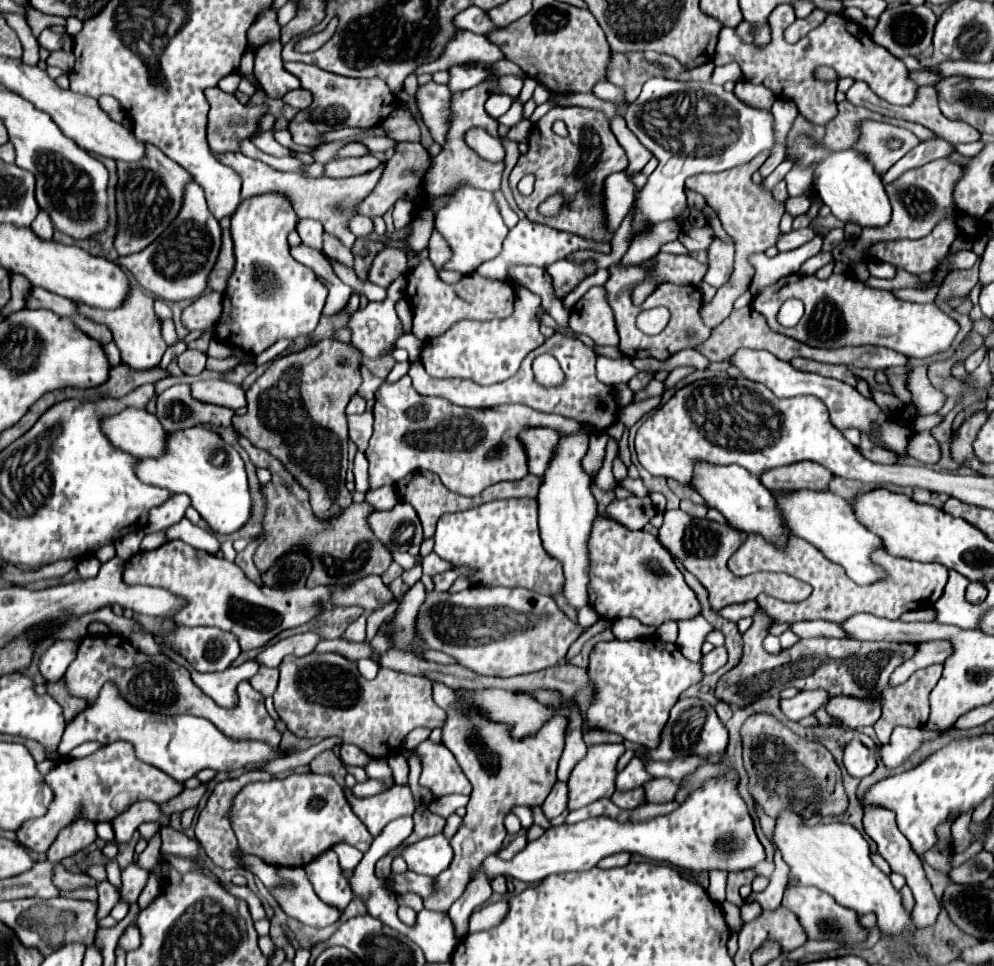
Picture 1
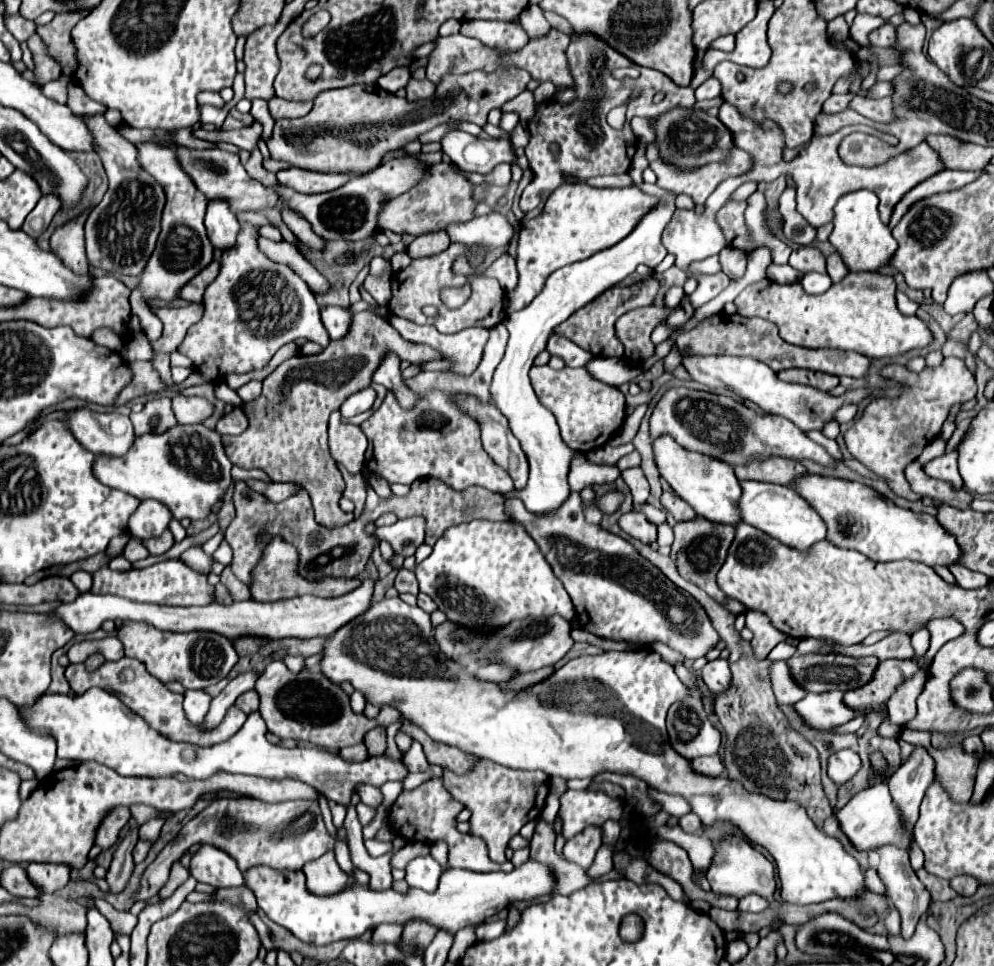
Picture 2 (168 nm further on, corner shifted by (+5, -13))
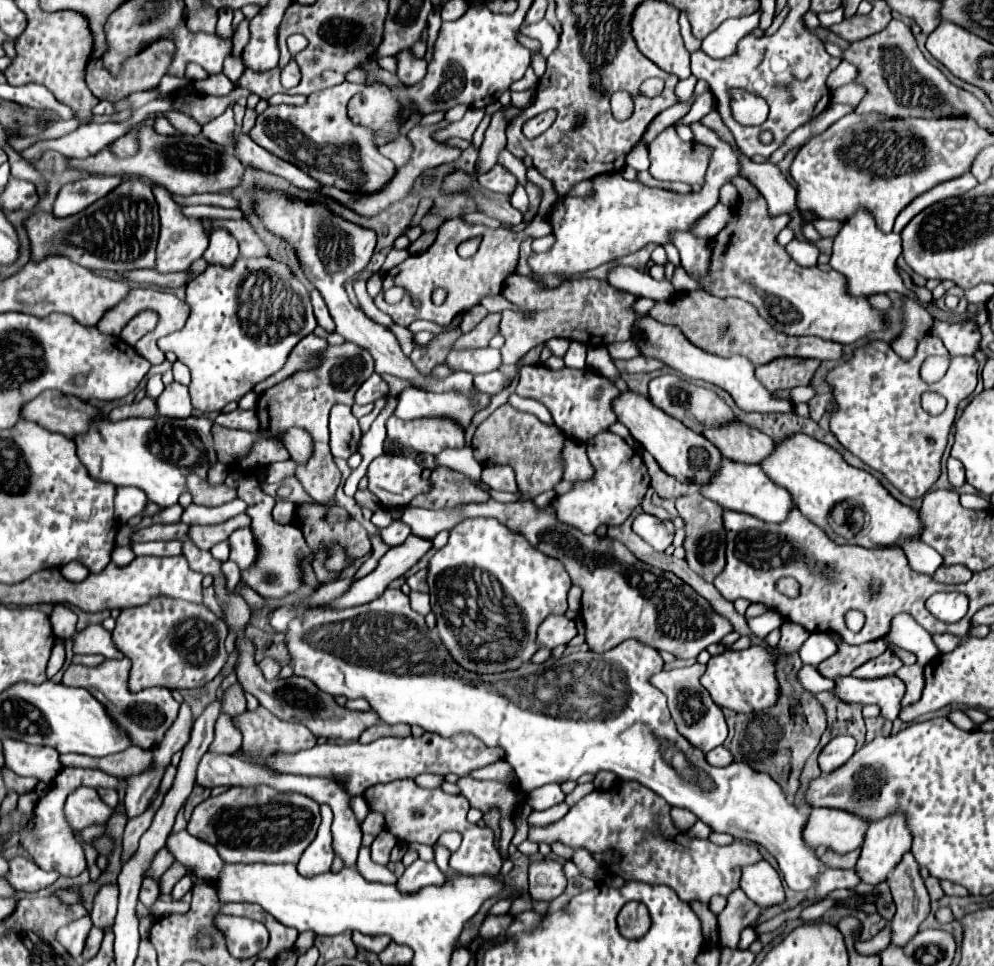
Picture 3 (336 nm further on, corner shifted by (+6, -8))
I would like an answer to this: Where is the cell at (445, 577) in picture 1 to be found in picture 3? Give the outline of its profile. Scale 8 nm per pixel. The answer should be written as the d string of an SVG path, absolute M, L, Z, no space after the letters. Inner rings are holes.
M411 592L409 594L411 598L411 608L423 616L427 616L431 612L431 606L429 606L429 596L427 594L421 594L421 592Z

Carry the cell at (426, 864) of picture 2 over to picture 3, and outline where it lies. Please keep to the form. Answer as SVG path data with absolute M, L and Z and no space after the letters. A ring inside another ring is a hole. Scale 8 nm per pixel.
M415 860L397 880L397 888L401 892L417 892L425 886L441 886L441 882L445 882L445 874L437 868L435 862Z

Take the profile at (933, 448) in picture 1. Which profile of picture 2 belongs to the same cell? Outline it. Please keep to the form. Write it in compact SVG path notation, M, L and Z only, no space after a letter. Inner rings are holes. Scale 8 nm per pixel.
M958 449L928 461L924 465L924 471L926 471L926 475L930 475L934 479L946 479L946 481L950 481L956 489L964 487L962 485L962 477L958 473Z

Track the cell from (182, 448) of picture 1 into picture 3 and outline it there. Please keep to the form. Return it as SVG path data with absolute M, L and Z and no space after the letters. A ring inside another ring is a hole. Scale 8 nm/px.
M205 416L191 418L127 418L121 422L111 422L103 418L81 438L73 440L77 446L77 458L87 468L89 476L101 482L115 486L137 486L147 498L163 508L177 504L179 494L187 490L187 474L195 472L197 476L207 476L211 464L217 462L213 438L211 438L211 420Z

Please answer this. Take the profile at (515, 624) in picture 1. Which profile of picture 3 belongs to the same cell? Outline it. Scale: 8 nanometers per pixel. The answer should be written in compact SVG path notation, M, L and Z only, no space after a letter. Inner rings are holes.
M549 616L537 630L537 642L545 648L557 648L559 644L567 644L575 638L577 628L575 622L565 616Z

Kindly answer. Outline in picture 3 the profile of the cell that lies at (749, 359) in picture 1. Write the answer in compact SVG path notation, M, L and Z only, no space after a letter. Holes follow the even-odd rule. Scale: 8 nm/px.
M637 316L633 330L631 330L631 340L637 344L639 354L645 358L655 358L663 362L665 366L681 372L687 378L693 380L703 380L709 384L715 384L723 388L725 392L731 394L735 404L745 410L745 412L793 412L791 402L787 400L775 400L769 390L755 378L755 366L743 358L743 356L731 356L731 358L719 358L715 354L709 354L697 346L693 346L677 326L661 324L653 320L651 316ZM637 332L639 332L639 342L637 342Z

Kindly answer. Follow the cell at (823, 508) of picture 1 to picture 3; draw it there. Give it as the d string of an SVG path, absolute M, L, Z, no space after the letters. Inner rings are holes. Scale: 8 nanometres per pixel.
M729 458L721 460L721 470L717 470L717 478L713 478L709 486L697 486L697 488L705 498L715 500L719 506L751 514L765 522L783 522L789 510L795 508L791 502L791 494L787 490L781 490L781 486L773 484L757 464L743 464L743 462L737 464Z

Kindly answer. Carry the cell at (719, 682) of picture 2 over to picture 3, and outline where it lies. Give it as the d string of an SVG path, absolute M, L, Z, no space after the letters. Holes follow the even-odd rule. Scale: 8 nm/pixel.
M783 622L781 626L781 640L775 648L765 646L751 646L747 650L727 650L719 656L713 656L707 664L707 672L701 678L701 684L709 690L715 704L721 708L729 708L735 712L757 712L769 706L777 704L779 698L779 680L777 680L777 662L781 656L789 656L793 652L799 652L803 642L811 634L797 626L795 622Z

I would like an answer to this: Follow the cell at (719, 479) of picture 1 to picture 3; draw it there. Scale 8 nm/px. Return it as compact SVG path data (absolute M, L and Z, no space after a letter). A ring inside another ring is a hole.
M633 390L621 392L621 398L615 402L613 412L617 414L617 420L623 426L627 426L631 436L659 462L659 466L677 480L705 484L719 468L721 452L707 438L689 430L675 418L669 418L669 414L661 412L661 408L653 406L653 402L649 402L647 396L637 394Z

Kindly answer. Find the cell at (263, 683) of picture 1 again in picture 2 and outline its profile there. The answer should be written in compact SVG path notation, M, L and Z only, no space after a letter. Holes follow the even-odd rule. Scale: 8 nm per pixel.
M246 691L246 693L242 693L242 695L236 699L236 703L238 703L238 707L240 707L244 713L254 713L254 711L258 711L258 707L260 707L258 693L256 693L256 691Z

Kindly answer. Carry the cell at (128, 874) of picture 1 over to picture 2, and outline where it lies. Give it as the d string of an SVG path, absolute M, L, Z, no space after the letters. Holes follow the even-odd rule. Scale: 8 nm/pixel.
M240 797L240 799L216 799L212 801L200 815L188 821L176 839L172 839L156 857L154 863L146 867L140 877L140 885L136 891L136 901L146 901L156 895L158 889L168 881L168 873L174 861L182 857L194 843L214 845L226 851L232 859L236 859L242 871L248 871L256 865L266 865L272 869L290 869L298 871L304 863L322 857L326 851L334 849L336 841L346 843L346 829L338 829L336 837L326 831L322 821L322 813L318 801L298 799L298 801L282 801L282 803L266 803L260 799Z

